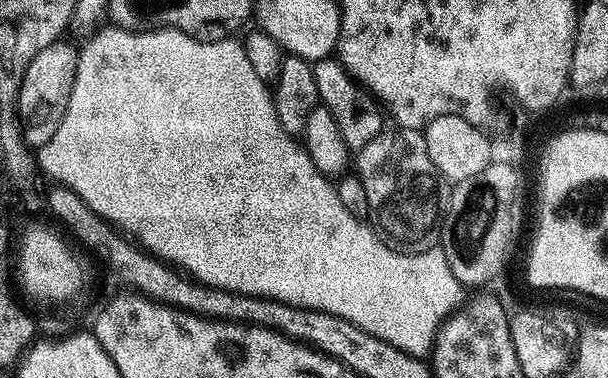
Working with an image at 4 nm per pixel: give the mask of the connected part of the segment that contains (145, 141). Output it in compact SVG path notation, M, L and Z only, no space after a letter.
M99 27L99 32L86 45L81 45L76 82L72 86L64 118L60 126L56 126L56 134L52 134L52 138L48 138L48 142L37 149L39 169L43 173L47 172L61 187L71 188L97 216L129 234L143 249L185 270L201 283L229 292L239 292L245 296L268 296L272 300L283 300L297 308L315 308L321 312L336 314L360 326L360 330L404 350L410 356L429 357L434 347L434 337L437 336L443 320L464 298L464 286L458 281L456 274L452 274L452 266L448 266L448 258L441 246L429 248L426 252L399 254L376 235L369 223L357 221L348 214L348 210L340 202L335 181L316 170L305 147L296 142L295 137L289 136L284 126L280 126L271 89L267 81L256 78L256 73L248 62L248 54L237 39L197 40L173 30L125 32L122 28L105 27Z

